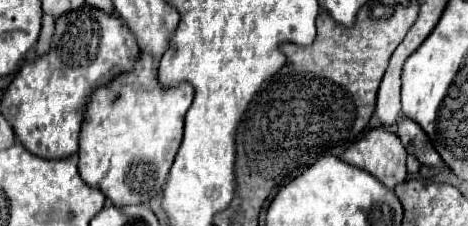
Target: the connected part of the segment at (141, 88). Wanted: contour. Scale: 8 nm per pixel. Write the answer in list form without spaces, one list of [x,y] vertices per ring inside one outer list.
[[[139,56],[129,74],[119,76],[91,96],[79,140],[79,174],[91,188],[99,188],[117,208],[147,204],[161,192],[169,168],[183,140],[185,114],[193,102],[193,88],[159,88],[151,56]]]

